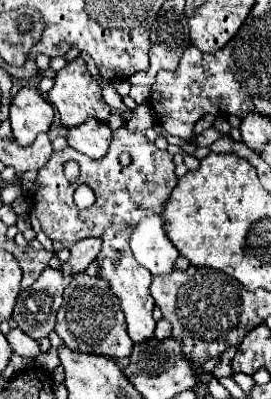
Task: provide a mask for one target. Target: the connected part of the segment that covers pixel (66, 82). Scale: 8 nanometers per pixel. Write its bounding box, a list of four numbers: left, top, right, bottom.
[48,57,110,127]

